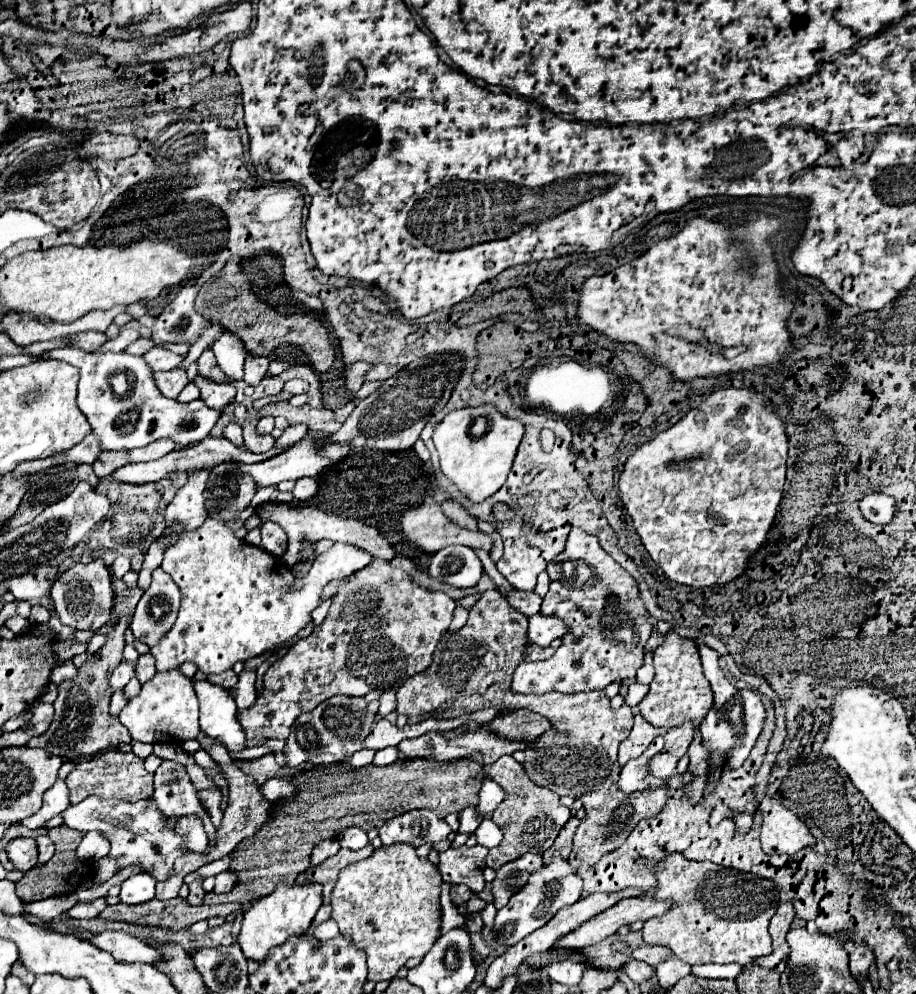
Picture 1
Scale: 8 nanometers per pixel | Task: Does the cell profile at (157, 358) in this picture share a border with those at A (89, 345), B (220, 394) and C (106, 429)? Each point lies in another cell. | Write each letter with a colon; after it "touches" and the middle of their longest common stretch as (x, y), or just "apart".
A: apart
B: apart
C: touches (148, 364)

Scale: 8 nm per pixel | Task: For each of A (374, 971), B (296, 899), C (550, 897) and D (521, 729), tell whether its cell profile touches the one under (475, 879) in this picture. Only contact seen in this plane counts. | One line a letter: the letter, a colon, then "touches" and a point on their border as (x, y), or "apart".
A: touches (440, 872)
B: apart
C: apart
D: apart

